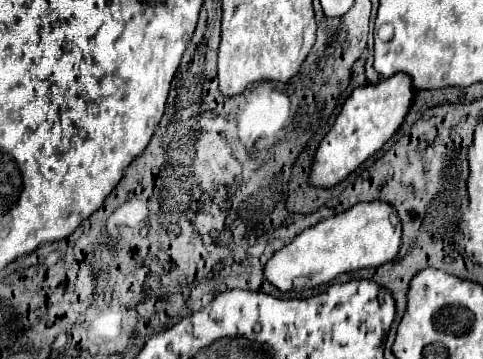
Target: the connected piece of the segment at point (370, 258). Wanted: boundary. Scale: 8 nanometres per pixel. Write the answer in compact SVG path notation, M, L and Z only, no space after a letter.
M364 201L364 203L356 203L354 207L342 211L340 215L324 219L318 225L296 235L292 239L292 243L288 243L284 249L274 253L274 257L266 265L264 275L274 287L278 287L280 291L286 291L286 293L296 289L294 281L300 277L310 277L306 287L308 285L316 287L316 285L332 281L340 273L350 273L350 271L358 271L358 269L366 269L366 267L380 267L384 263L390 263L398 255L400 245L402 245L402 225L400 225L400 217L398 217L396 209L386 201Z

